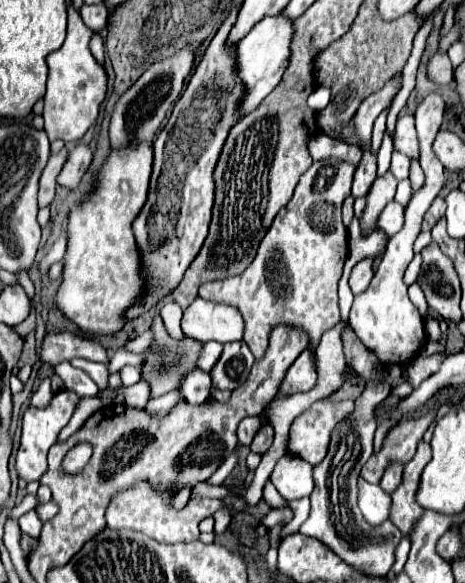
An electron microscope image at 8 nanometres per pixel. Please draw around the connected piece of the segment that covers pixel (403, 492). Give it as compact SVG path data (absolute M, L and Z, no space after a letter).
M420 443L414 459L406 463L404 477L398 489L390 495L392 497L392 509L390 509L390 521L402 531L402 535L410 535L416 521L424 515L424 509L416 503L416 491L420 485L420 475L424 467L432 459L432 449L428 443Z

